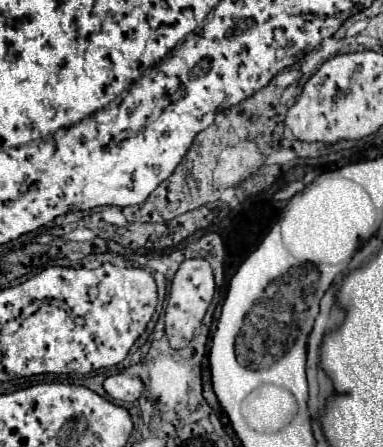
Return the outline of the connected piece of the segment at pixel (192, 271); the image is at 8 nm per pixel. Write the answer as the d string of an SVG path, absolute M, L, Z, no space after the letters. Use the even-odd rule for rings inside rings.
M204 258L184 260L172 280L166 308L166 336L174 350L180 350L190 344L190 340L194 338L194 330L202 324L202 318L212 302L212 296L214 296L214 278L210 264Z

